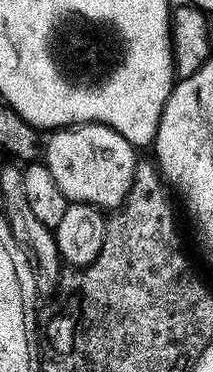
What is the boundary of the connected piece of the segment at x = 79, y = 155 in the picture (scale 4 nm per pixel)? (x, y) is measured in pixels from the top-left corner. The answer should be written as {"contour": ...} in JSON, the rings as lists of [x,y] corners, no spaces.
{"contour":[[[89,123],[49,132],[42,149],[42,161],[69,202],[81,201],[101,211],[115,211],[124,204],[132,186],[138,164],[136,153],[137,146],[109,125]]]}

